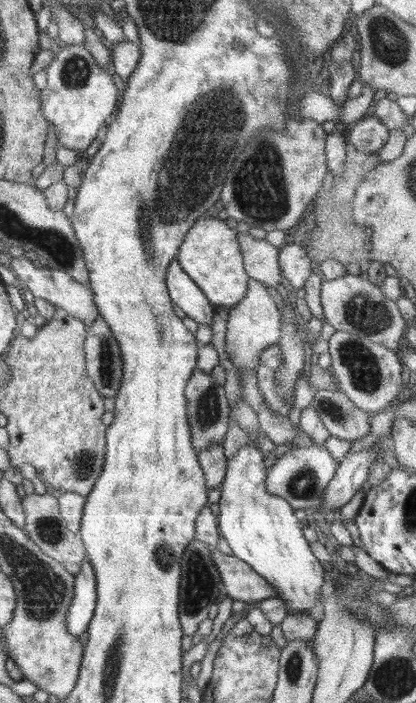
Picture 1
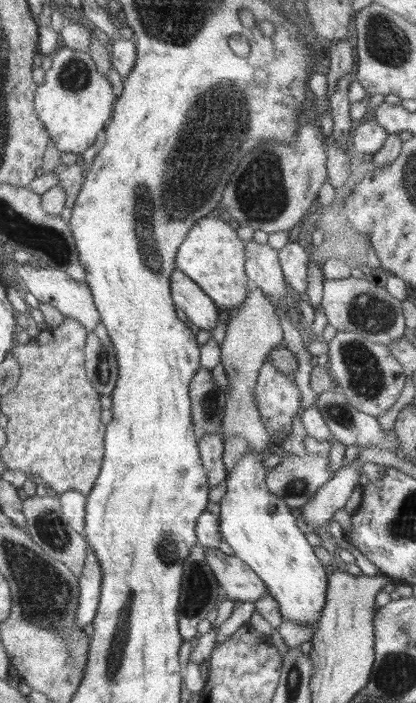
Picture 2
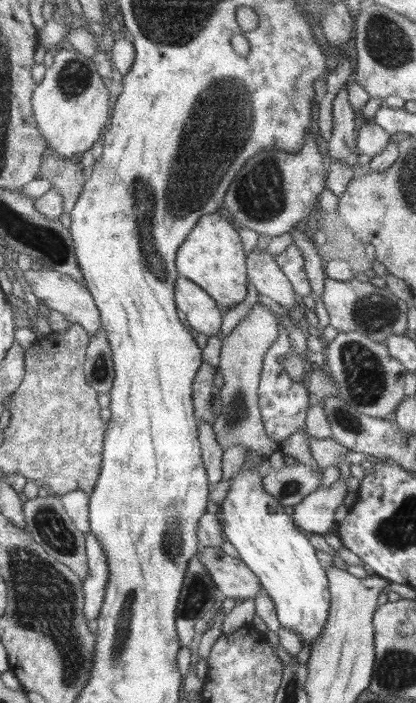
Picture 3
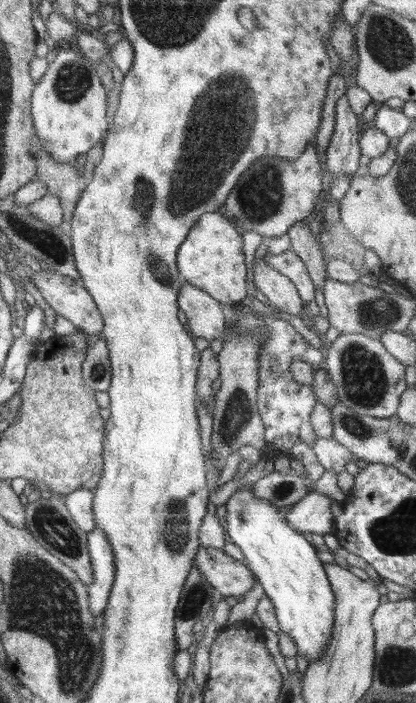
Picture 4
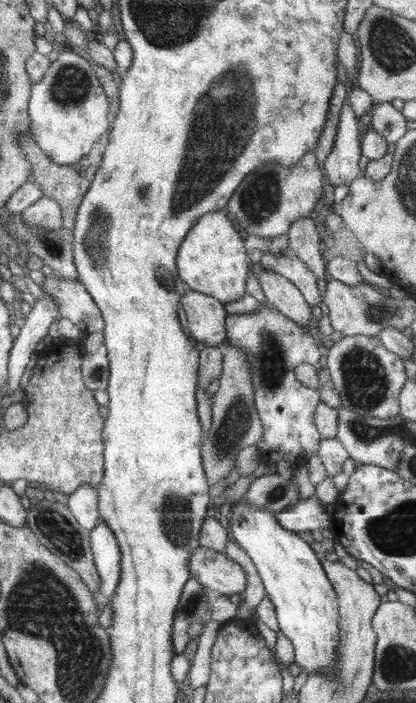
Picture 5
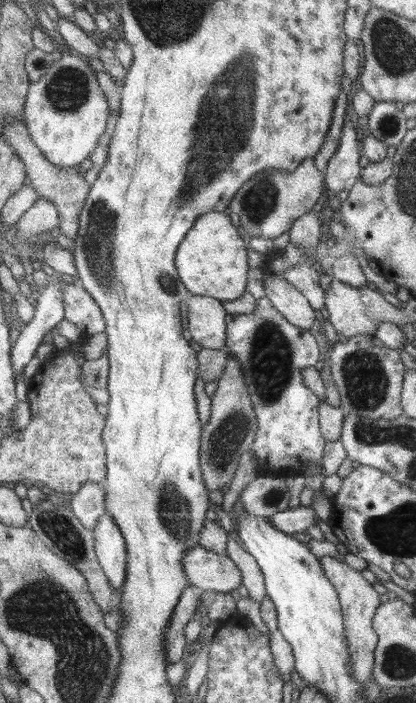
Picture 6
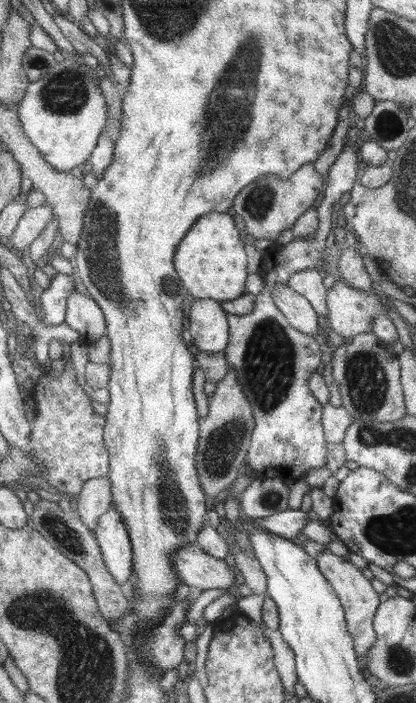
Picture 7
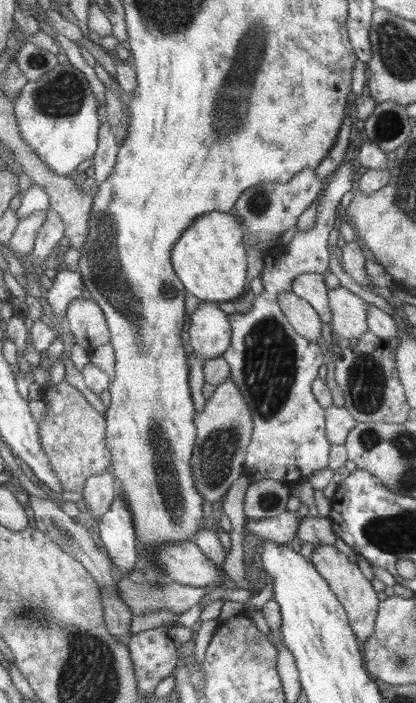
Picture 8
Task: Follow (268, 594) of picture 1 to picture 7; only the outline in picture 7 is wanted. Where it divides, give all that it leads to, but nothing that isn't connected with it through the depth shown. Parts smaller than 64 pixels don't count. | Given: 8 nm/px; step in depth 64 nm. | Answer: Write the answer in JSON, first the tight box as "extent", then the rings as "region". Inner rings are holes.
{"extent":[173,543,236,590],"region":[[[197,543],[187,544],[173,557],[178,579],[182,584],[202,590],[230,588],[236,572],[222,558],[207,554]]]}

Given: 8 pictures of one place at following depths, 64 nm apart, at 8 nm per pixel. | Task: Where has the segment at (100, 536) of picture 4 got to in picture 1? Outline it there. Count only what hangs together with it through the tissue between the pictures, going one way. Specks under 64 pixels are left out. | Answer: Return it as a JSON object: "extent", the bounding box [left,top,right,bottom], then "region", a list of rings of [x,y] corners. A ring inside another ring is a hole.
{"extent":[66,560,96,638],"region":[[[85,560],[80,572],[74,577],[74,597],[66,611],[66,630],[76,638],[82,637],[92,620],[96,606],[96,574]]]}

